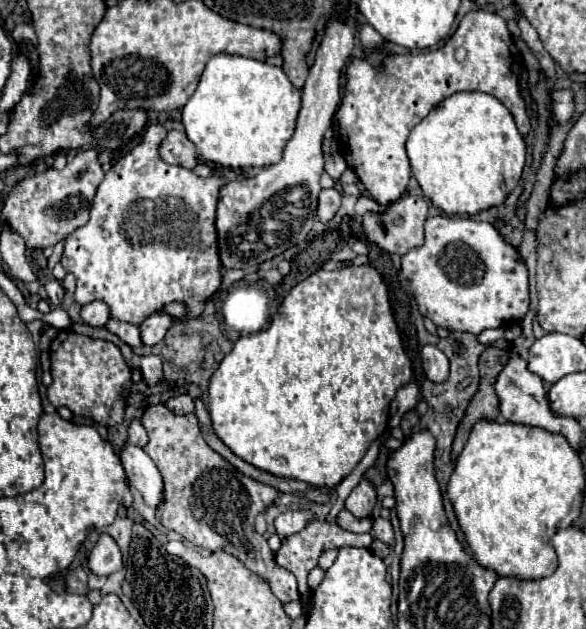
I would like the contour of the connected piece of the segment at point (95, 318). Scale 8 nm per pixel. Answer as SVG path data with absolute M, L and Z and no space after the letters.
M93 301L81 309L81 319L91 327L105 327L111 319L111 313L103 301Z

